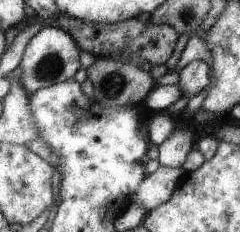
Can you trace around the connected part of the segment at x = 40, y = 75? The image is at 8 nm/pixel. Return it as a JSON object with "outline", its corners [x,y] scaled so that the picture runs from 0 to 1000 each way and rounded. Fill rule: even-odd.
{"outline":[[[221,112],[163,121],[154,142],[125,159],[108,185],[104,220],[96,220],[79,272],[96,310],[79,328],[75,358],[125,409],[163,379],[300,336],[304,319],[329,297],[325,237],[329,203],[275,134]]]}

